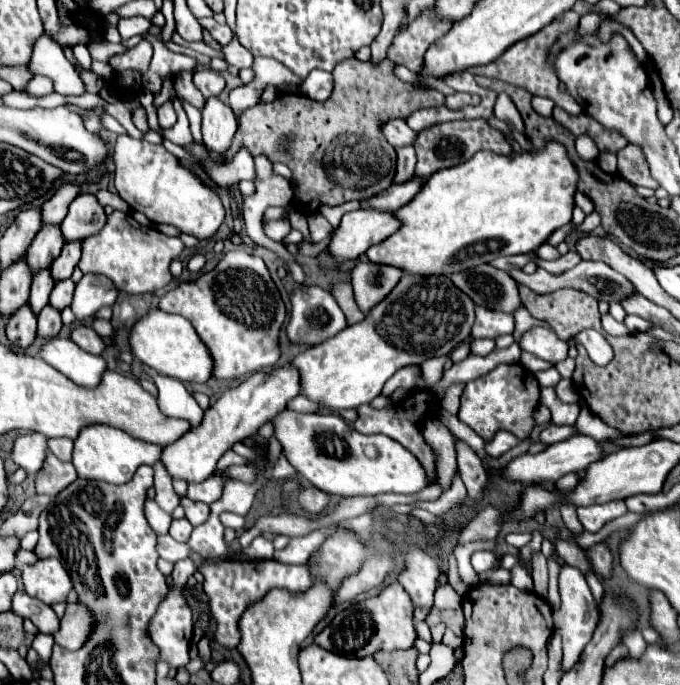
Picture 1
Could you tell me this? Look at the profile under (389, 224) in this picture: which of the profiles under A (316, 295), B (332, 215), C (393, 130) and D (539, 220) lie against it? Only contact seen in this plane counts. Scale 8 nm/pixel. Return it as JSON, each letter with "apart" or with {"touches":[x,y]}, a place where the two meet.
{"A":"apart","B":{"touches":[346,213]},"C":"apart","D":{"touches":[390,234]}}

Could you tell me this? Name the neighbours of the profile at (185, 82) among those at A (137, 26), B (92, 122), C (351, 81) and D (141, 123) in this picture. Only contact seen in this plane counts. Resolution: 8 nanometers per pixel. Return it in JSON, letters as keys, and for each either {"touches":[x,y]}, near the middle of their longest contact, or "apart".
{"A":"apart","B":"apart","C":"apart","D":"apart"}

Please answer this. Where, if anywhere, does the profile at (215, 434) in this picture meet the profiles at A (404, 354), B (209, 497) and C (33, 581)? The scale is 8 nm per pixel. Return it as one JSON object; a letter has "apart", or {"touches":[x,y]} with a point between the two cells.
{"A":{"touches":[299,376]},"B":{"touches":[200,481]},"C":"apart"}

